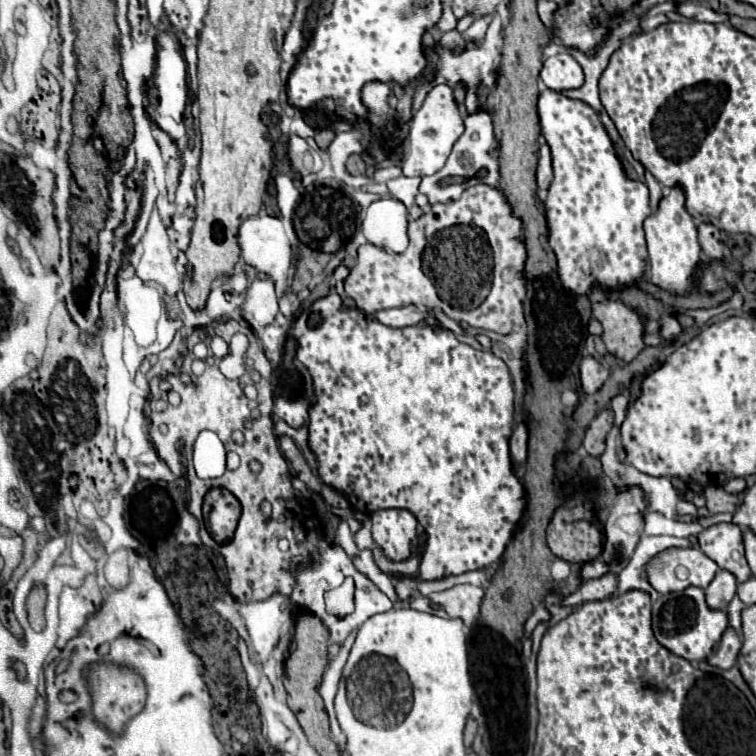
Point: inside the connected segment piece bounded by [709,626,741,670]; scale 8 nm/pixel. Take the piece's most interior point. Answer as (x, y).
(726, 655)

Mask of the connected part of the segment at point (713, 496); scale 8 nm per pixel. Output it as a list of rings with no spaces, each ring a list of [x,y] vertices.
[[[707,486],[707,510],[711,514],[717,512],[735,512],[737,510],[737,496],[727,494],[721,486]]]

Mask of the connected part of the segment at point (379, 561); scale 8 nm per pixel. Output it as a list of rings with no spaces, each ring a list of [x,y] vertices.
[[[373,548],[373,558],[375,558],[375,564],[379,566],[379,570],[385,572],[385,574],[413,576],[419,570],[419,556],[417,556],[415,550],[411,554],[411,558],[405,560],[405,562],[389,562],[387,558],[383,558],[383,552],[379,548]]]

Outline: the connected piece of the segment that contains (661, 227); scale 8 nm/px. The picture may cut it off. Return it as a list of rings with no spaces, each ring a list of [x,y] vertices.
[[[673,186],[669,194],[659,200],[657,212],[645,220],[645,238],[649,250],[649,280],[669,292],[687,294],[697,264],[701,262],[701,248],[697,242],[697,228],[685,208],[685,194],[681,186]]]

